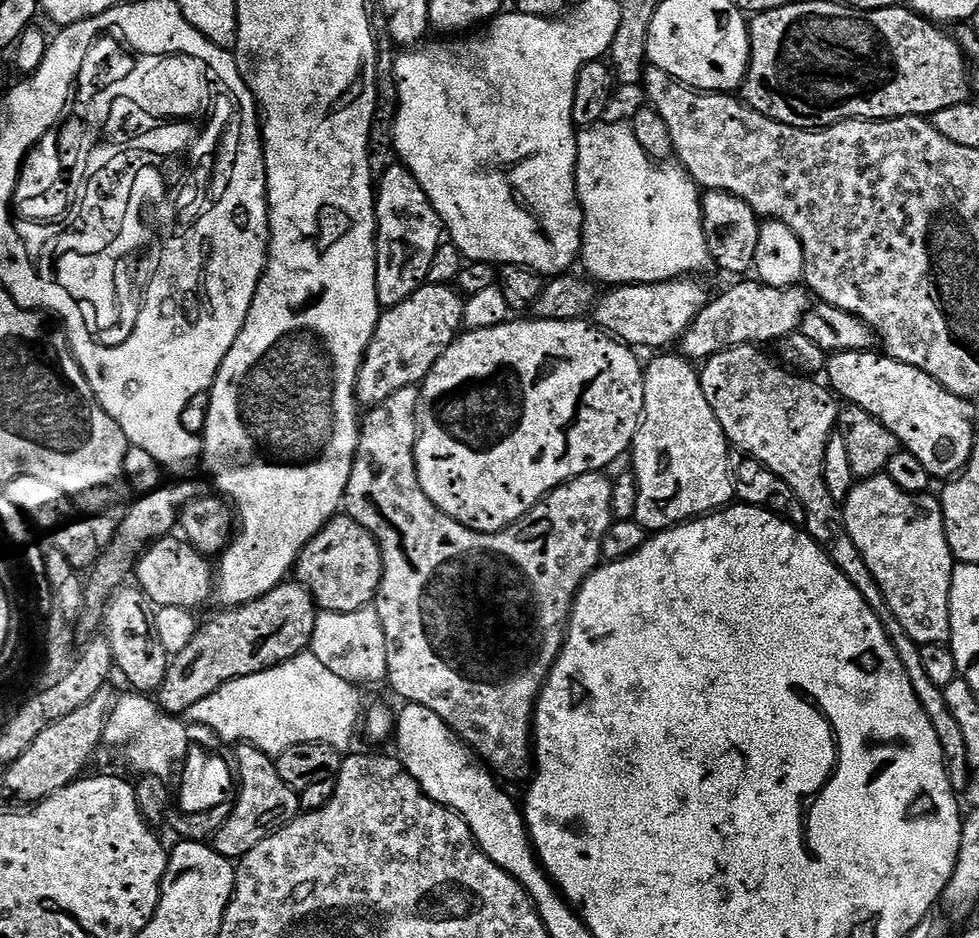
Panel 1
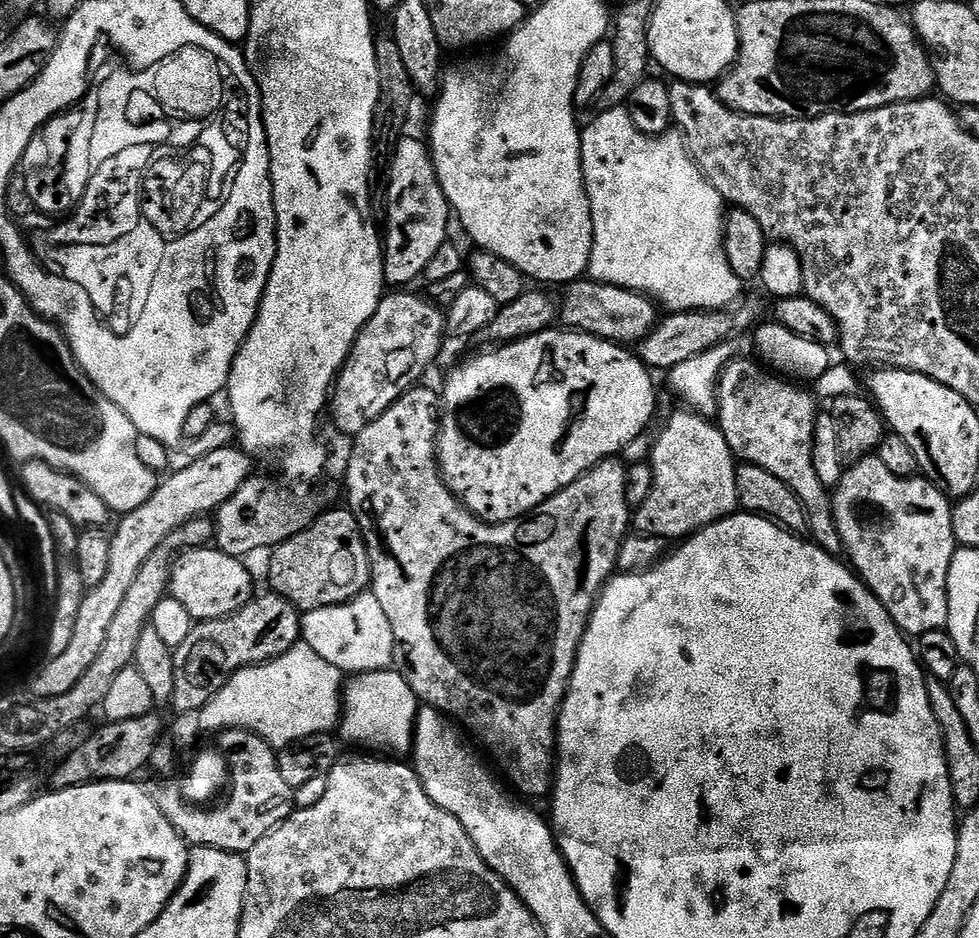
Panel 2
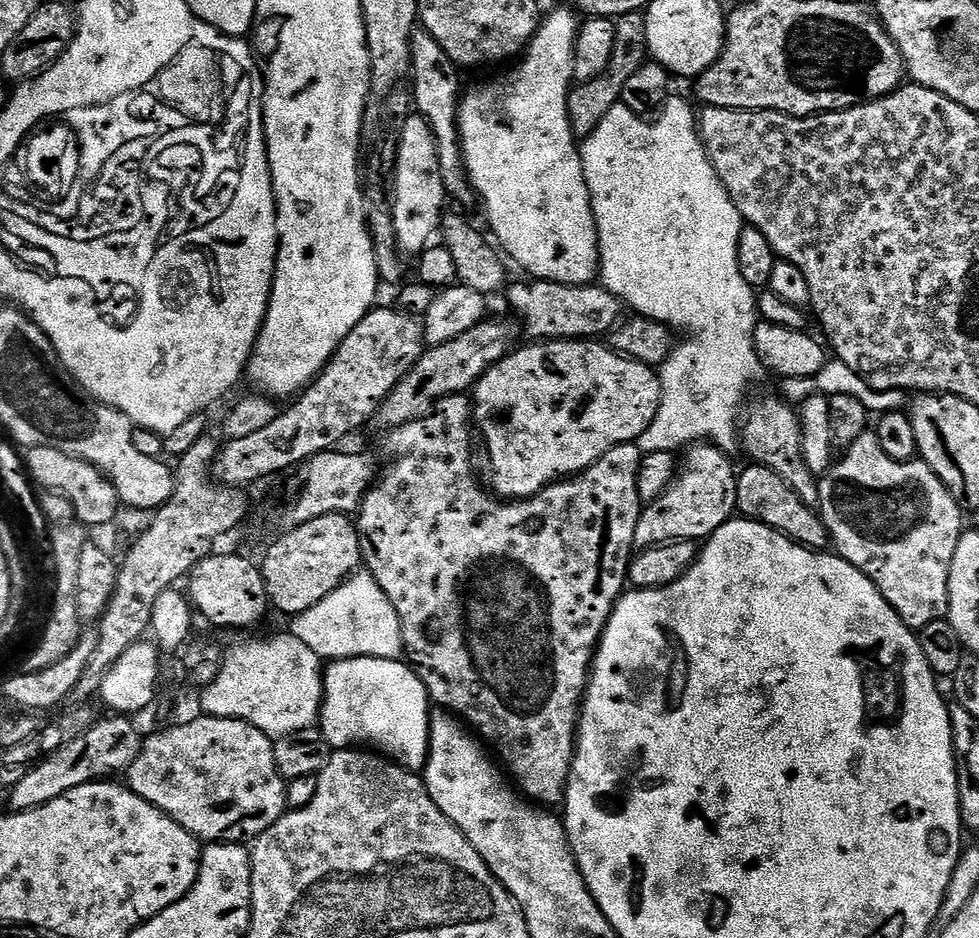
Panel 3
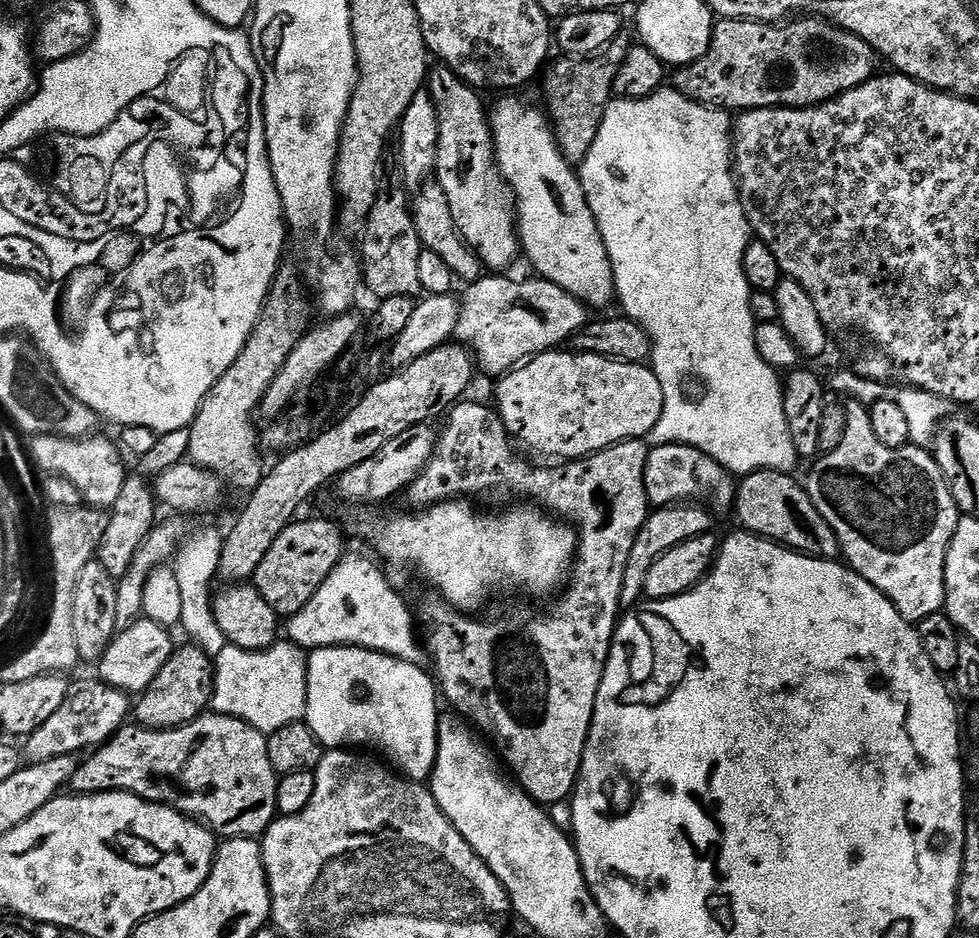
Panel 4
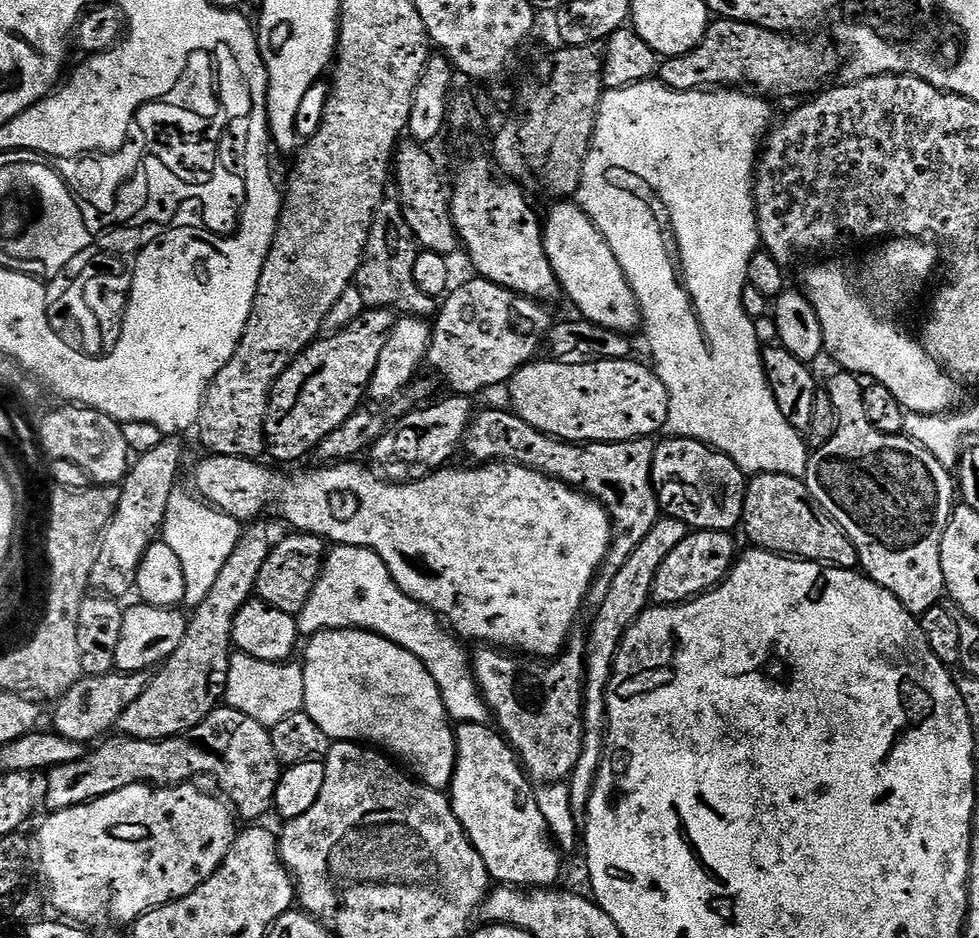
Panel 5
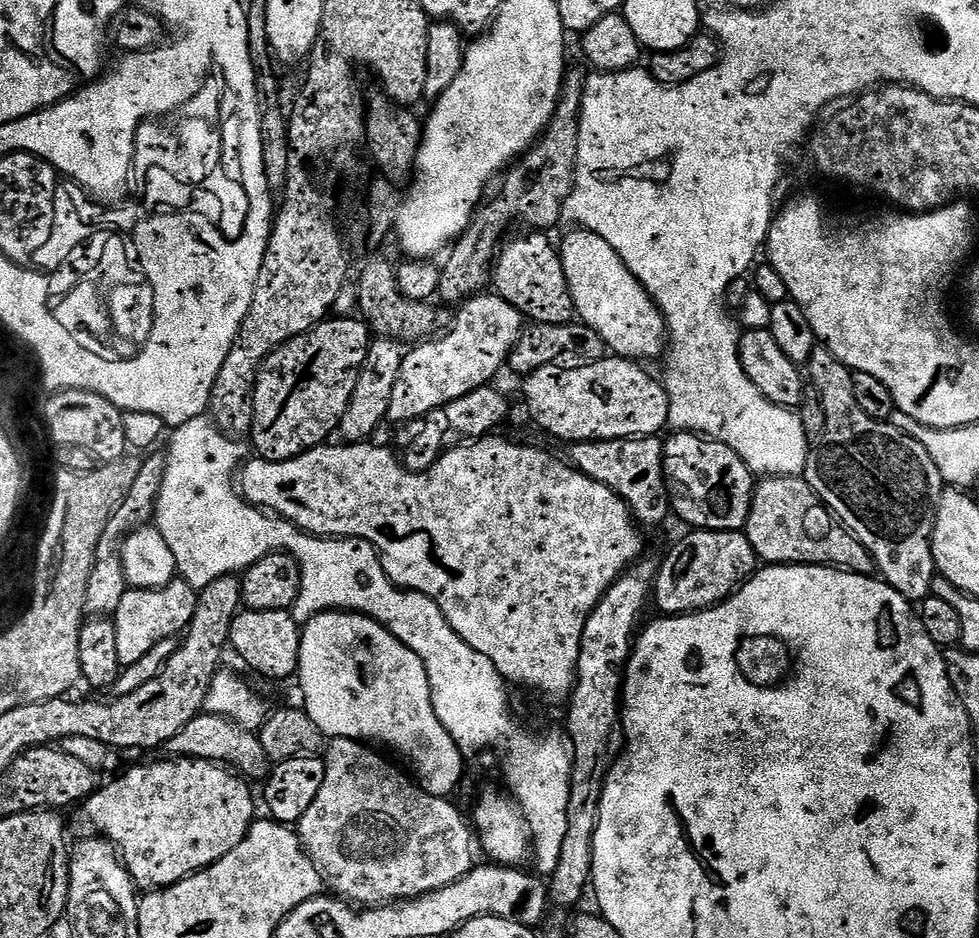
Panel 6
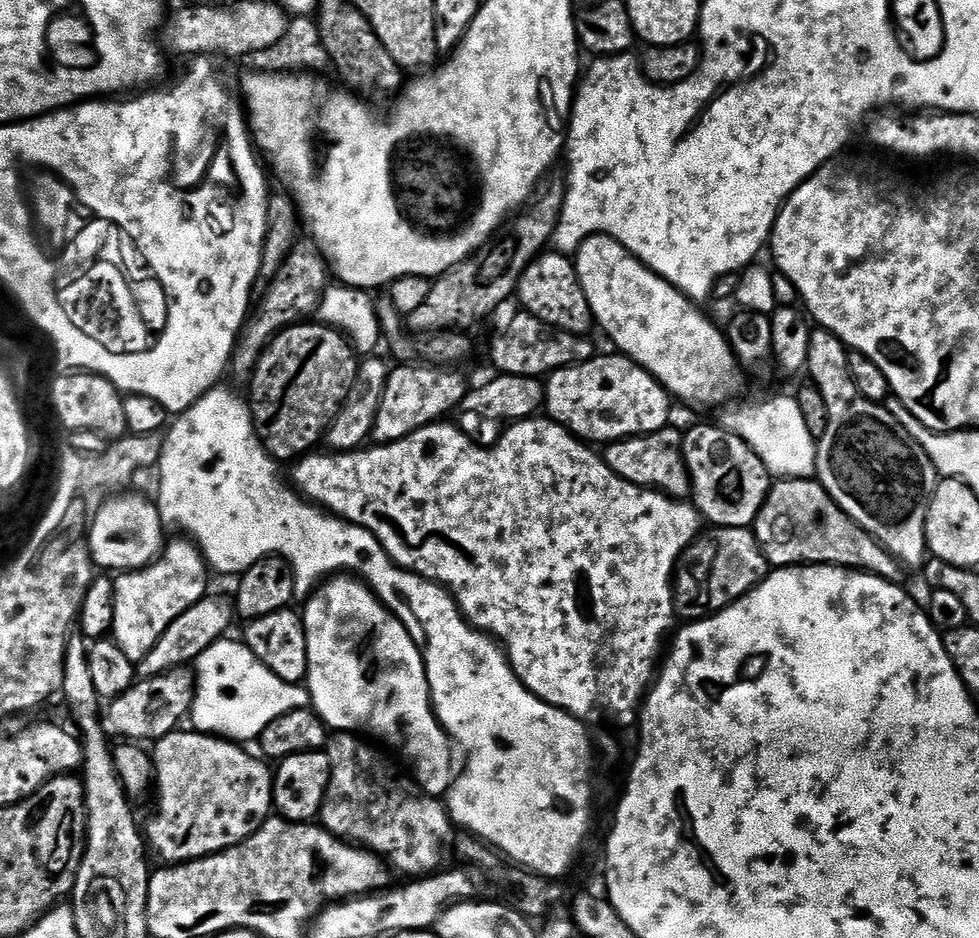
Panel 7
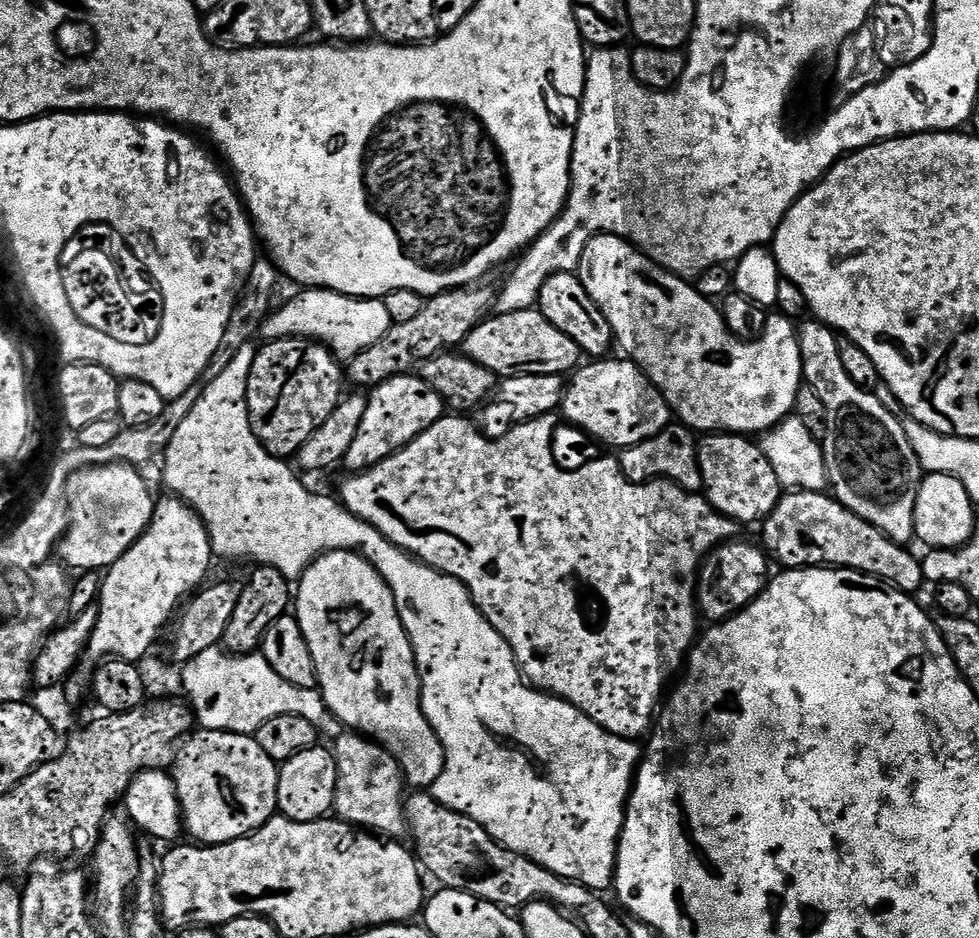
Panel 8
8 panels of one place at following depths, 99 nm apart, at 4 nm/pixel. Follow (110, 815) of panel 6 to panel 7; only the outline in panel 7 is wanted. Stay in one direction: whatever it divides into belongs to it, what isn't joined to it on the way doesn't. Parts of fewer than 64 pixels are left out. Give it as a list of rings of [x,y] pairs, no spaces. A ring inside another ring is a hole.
[[[177,730],[166,734],[161,740],[155,741],[154,747],[151,749],[150,755],[154,765],[154,794],[156,792],[156,813],[152,816],[152,821],[146,826],[146,843],[147,847],[156,856],[168,866],[175,866],[178,864],[186,864],[190,860],[200,860],[203,856],[212,856],[216,852],[225,852],[228,848],[233,848],[236,844],[241,844],[246,837],[253,836],[260,825],[265,820],[273,815],[274,805],[272,803],[272,781],[274,779],[273,773],[270,771],[269,765],[263,759],[255,760],[250,753],[247,752],[248,748],[241,746],[228,739],[221,739],[217,735],[204,735],[195,730]]]

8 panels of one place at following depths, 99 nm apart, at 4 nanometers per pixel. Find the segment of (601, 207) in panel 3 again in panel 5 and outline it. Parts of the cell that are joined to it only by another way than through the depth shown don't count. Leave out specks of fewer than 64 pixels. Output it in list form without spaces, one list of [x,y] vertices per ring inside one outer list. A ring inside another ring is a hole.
[[[655,79],[644,80],[641,84],[631,84],[625,88],[607,89],[600,97],[592,145],[588,151],[586,166],[582,170],[582,182],[574,200],[594,222],[602,238],[606,238],[610,250],[614,250],[614,258],[618,266],[622,266],[634,290],[636,301],[640,303],[642,333],[644,332],[645,338],[648,339],[648,348],[652,351],[651,363],[654,365],[657,378],[664,383],[668,391],[668,417],[664,423],[664,432],[669,437],[685,436],[687,440],[701,440],[702,443],[717,448],[719,452],[726,453],[746,474],[773,472],[803,478],[808,469],[809,445],[805,437],[798,430],[794,430],[790,422],[786,422],[782,410],[778,410],[778,402],[774,402],[770,382],[764,373],[762,345],[758,334],[754,334],[756,321],[746,314],[746,310],[742,310],[742,290],[748,282],[750,258],[761,247],[760,231],[756,225],[756,199],[752,197],[752,186],[758,153],[773,123],[772,108],[767,102],[769,103],[763,95],[753,94],[748,90],[737,90],[732,86],[694,92],[673,92],[672,89],[661,86]]]

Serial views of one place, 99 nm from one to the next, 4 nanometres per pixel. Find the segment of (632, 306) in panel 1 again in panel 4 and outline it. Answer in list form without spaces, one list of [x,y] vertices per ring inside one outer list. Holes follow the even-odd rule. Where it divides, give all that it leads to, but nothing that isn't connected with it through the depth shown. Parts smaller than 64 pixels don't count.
[[[485,274],[473,280],[460,300],[460,313],[455,339],[465,345],[472,353],[479,371],[489,372],[493,378],[499,378],[525,363],[529,358],[541,352],[559,349],[567,345],[573,334],[582,331],[590,322],[590,309],[574,294],[562,290],[554,282],[543,278],[532,280],[507,280],[504,274]]]

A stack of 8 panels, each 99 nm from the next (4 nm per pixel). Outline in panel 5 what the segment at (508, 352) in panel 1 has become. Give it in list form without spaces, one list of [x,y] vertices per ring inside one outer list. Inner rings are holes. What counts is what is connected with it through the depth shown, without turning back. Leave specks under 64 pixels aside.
[[[636,358],[600,360],[597,364],[566,364],[562,360],[543,359],[524,364],[506,385],[508,396],[512,399],[511,411],[530,422],[530,426],[542,430],[547,436],[555,436],[557,440],[598,444],[652,438],[655,432],[664,432],[668,417],[668,391],[647,363],[639,364]]]

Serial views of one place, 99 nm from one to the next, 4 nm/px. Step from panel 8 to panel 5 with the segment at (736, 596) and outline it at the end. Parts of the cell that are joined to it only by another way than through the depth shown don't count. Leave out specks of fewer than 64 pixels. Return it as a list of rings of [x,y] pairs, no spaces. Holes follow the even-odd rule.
[[[699,530],[689,531],[686,538],[682,538],[682,542],[678,542],[678,546],[674,546],[674,550],[670,550],[670,554],[666,554],[666,562],[662,562],[662,566],[658,566],[658,570],[654,574],[654,586],[652,587],[651,603],[656,606],[667,606],[669,604],[683,604],[684,601],[693,599],[702,595],[703,592],[710,592],[716,585],[722,583],[728,577],[728,572],[731,570],[733,564],[738,559],[738,551],[736,552],[736,540],[732,532],[702,532]]]

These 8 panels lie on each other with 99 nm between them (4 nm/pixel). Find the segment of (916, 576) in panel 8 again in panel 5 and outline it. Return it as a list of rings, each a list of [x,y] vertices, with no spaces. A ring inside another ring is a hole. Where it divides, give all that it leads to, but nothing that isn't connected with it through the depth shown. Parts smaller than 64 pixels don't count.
[[[757,472],[748,480],[743,528],[757,549],[774,552],[777,556],[814,560],[817,564],[838,568],[855,569],[858,564],[856,547],[847,534],[834,523],[822,505],[813,500],[803,479],[794,476]]]

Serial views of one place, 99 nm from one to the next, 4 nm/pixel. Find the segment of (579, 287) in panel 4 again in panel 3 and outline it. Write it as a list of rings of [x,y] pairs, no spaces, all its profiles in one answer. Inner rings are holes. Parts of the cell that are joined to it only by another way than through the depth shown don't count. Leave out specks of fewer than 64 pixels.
[[[571,7],[560,8],[557,12],[550,13],[549,16],[547,13],[543,17],[540,27],[536,29],[536,33],[529,40],[522,59],[512,66],[517,66],[517,68],[512,68],[505,76],[500,76],[497,80],[488,80],[485,84],[470,89],[469,92],[467,89],[460,101],[460,151],[464,153],[464,171],[468,174],[468,183],[472,186],[475,199],[478,204],[480,200],[481,206],[484,207],[484,216],[488,219],[489,229],[487,228],[487,231],[491,233],[495,243],[502,249],[503,255],[513,265],[516,263],[522,271],[529,272],[529,277],[537,280],[549,280],[555,284],[590,284],[597,279],[600,271],[600,243],[598,242],[592,199],[584,177],[582,152],[578,147],[577,137],[572,135],[572,123],[568,117],[568,93],[574,87],[572,71],[576,61],[576,35],[580,33],[580,25],[581,21],[578,19],[577,13]]]

